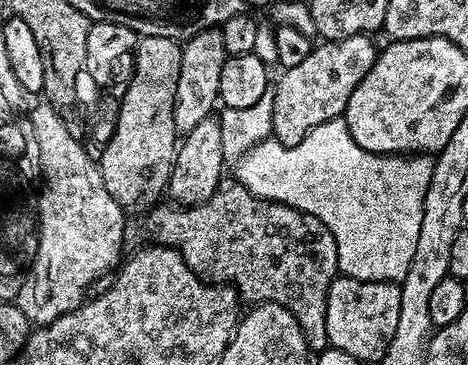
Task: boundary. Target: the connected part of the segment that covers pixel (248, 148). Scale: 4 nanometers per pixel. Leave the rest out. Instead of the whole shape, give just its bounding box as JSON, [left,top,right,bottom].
[218,85,433,282]

